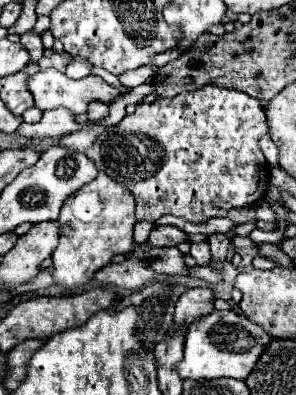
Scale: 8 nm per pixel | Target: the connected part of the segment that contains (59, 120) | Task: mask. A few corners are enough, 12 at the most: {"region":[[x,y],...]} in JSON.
{"region":[[64,107],[44,111],[35,124],[23,122],[16,134],[60,139],[82,127]]}

